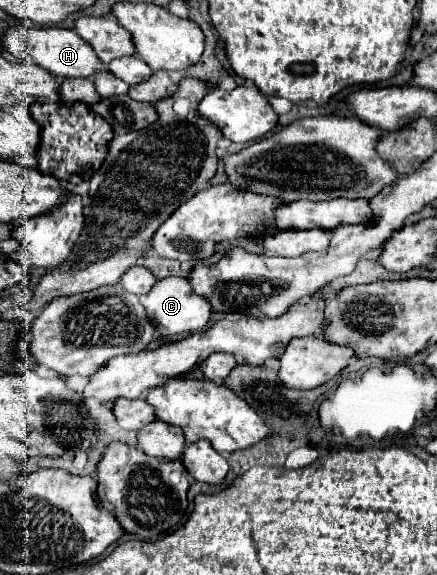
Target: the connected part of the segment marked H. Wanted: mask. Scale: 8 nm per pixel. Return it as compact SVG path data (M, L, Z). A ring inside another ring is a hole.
M31 27L27 29L27 41L25 41L25 53L43 69L47 69L49 73L53 73L59 79L67 79L67 77L87 77L93 79L93 75L97 71L107 69L107 65L103 65L93 47L83 41L75 31L71 29L63 29L63 27Z

